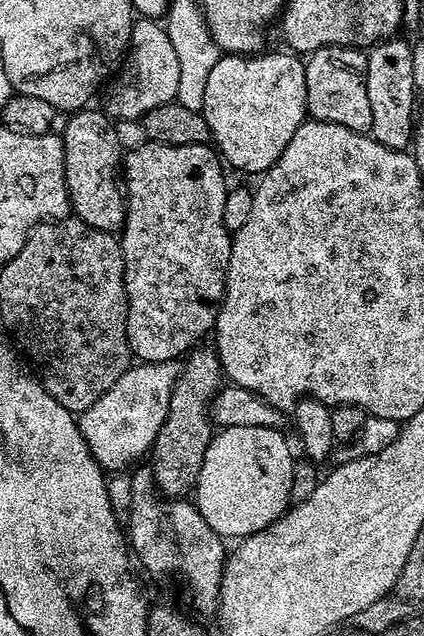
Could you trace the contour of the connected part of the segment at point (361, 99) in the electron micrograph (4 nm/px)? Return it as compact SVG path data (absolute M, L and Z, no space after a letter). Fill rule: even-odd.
M326 46L315 50L305 62L307 113L316 122L341 124L350 130L370 131L373 108L369 108L367 54L349 46Z

